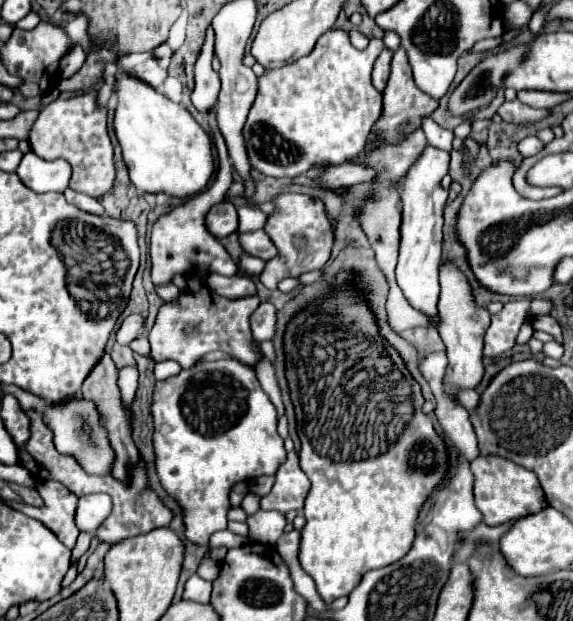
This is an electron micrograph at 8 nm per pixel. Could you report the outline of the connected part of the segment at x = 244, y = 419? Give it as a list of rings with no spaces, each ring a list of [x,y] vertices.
[[[221,359],[221,361],[205,361],[205,363],[197,363],[195,367],[187,369],[187,371],[181,371],[179,375],[175,377],[169,377],[167,381],[157,381],[155,385],[155,395],[153,395],[153,419],[155,419],[155,435],[153,435],[153,441],[155,441],[155,455],[157,455],[157,473],[159,473],[159,479],[161,479],[161,485],[165,487],[165,491],[169,495],[173,495],[181,507],[185,509],[185,527],[187,527],[187,539],[203,545],[209,541],[209,537],[215,533],[215,531],[221,531],[227,527],[227,509],[231,507],[229,505],[229,489],[233,483],[237,481],[249,481],[249,479],[255,479],[259,475],[273,475],[277,471],[277,467],[285,461],[285,449],[283,449],[283,439],[277,435],[277,413],[275,413],[275,407],[273,403],[269,401],[269,397],[261,391],[259,387],[259,381],[255,377],[255,371],[239,361],[233,361],[233,359]]]

